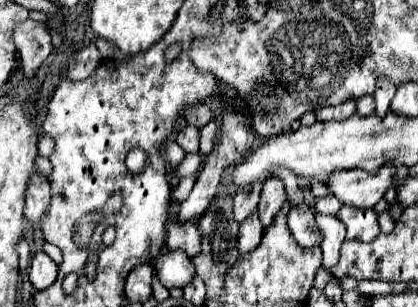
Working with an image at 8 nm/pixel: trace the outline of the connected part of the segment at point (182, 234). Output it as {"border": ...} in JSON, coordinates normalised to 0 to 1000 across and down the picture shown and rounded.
{"border":[[[411,723],[397,743],[397,808],[402,814],[440,814],[455,840],[478,827],[478,749],[464,723],[421,730]]]}

